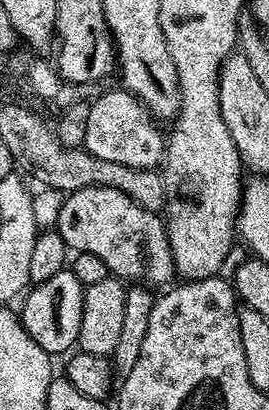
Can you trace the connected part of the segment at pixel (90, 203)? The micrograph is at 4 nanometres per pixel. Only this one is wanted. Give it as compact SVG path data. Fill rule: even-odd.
M88 186L69 193L60 208L56 231L64 238L67 249L96 254L96 258L104 262L107 273L123 282L166 286L175 279L163 217L157 211L140 206L120 190Z

